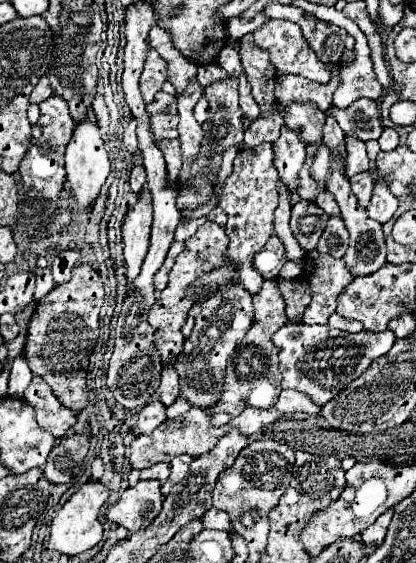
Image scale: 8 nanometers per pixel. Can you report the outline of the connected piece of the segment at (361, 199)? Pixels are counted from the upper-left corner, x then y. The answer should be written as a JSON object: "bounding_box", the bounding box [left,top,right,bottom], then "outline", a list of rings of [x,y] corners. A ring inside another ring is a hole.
{"bounding_box":[350,171,374,207],"outline":[[[364,171],[364,173],[358,173],[350,179],[350,185],[352,185],[352,191],[354,195],[358,197],[358,203],[362,207],[368,205],[370,197],[372,197],[372,187],[374,187],[374,179],[372,179],[372,173],[370,171]]]}

